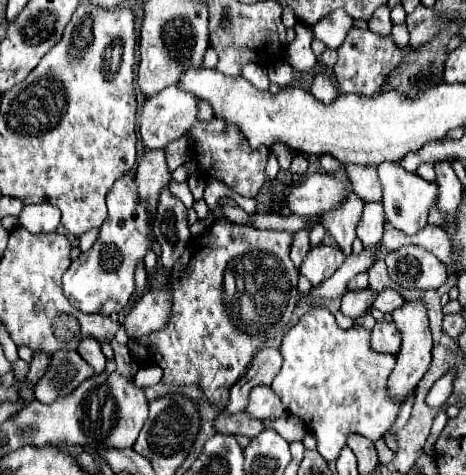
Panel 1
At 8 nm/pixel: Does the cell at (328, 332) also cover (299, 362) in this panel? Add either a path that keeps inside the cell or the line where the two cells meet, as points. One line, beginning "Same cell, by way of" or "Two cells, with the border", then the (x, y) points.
Same cell, by way of (299, 364)

